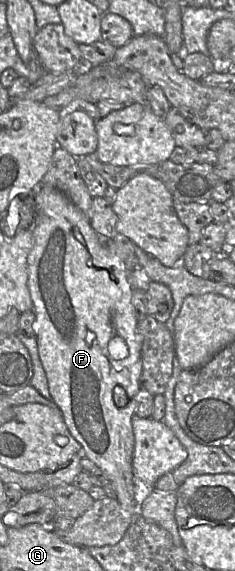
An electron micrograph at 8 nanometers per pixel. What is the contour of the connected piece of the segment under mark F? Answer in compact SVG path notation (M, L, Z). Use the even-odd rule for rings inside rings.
M40 185L35 192L36 199L36 218L34 234L34 245L28 258L28 288L33 302L33 311L36 315L34 322L35 337L38 344L39 358L42 362L44 371L47 376L48 386L52 401L60 409L68 430L72 436L81 444L83 456L92 460L111 480L117 492L117 500L121 507L131 516L131 519L140 516L141 490L135 478L133 470L133 453L134 453L134 432L132 426L132 418L135 415L137 401L134 399L141 388L142 374L142 337L138 332L138 319L135 316L132 305L133 289L128 282L128 271L122 259L109 250L101 237L93 230L84 214L58 189L51 186ZM117 386L122 387L129 397L129 402L124 407L118 407L114 399L114 390Z

